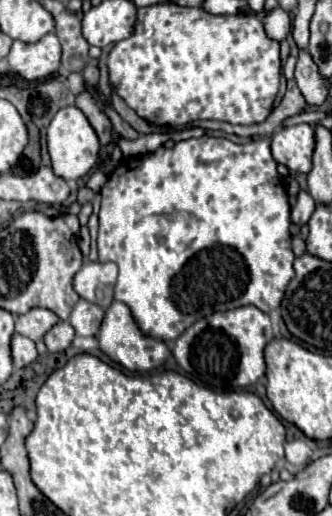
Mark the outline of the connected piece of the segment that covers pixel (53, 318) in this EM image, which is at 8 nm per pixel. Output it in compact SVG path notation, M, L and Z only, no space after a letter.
M32 308L26 314L16 318L16 332L30 338L30 340L40 340L60 318L46 308Z

